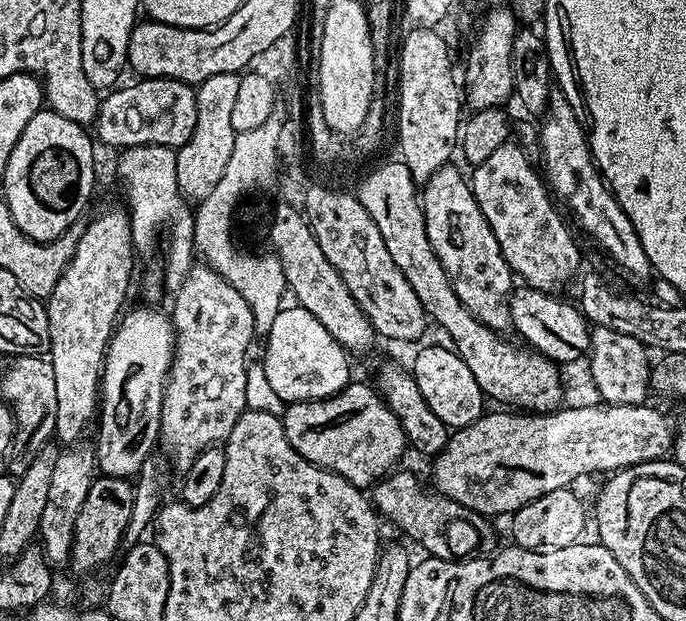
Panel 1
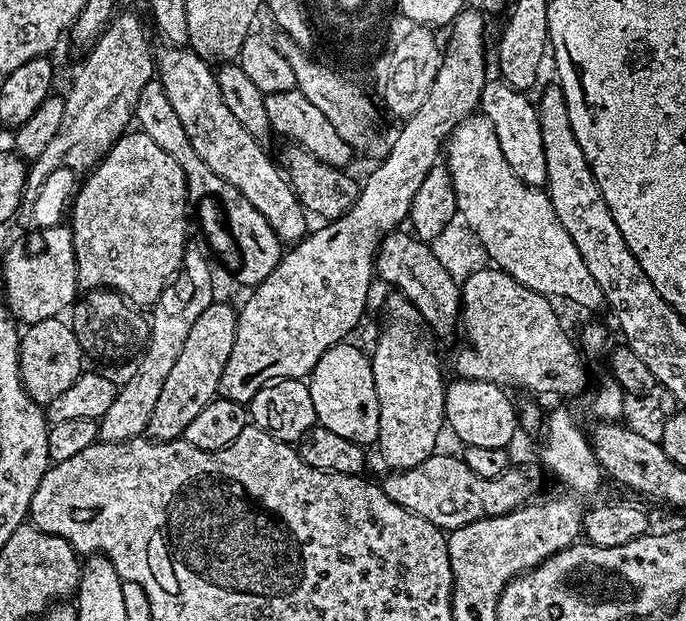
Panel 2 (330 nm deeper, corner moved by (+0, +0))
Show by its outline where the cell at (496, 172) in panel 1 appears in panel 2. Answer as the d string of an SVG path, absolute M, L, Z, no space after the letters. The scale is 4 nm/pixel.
M492 78L485 83L480 95L479 111L494 126L494 134L498 134L498 146L502 146L502 155L506 162L522 182L532 188L543 189L548 183L546 174L546 146L542 146L542 126L537 105L528 101L528 92L520 92L511 88L505 80Z

